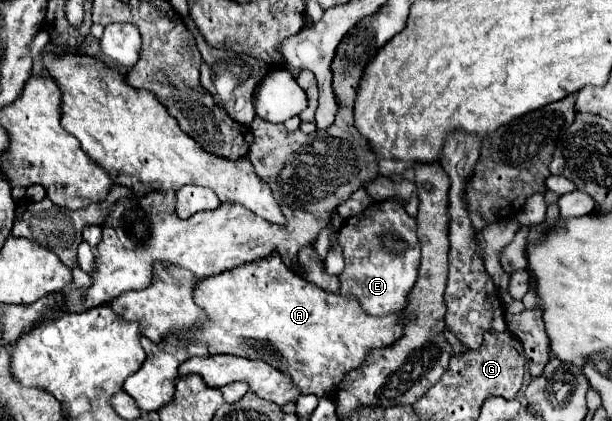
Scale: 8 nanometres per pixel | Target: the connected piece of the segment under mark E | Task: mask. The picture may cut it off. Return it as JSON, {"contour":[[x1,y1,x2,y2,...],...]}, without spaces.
{"contour":[[389,199,389,201,373,205,371,209,365,209,359,215,349,217,349,221,345,221,345,225,339,229,339,245,341,245,343,257,345,257,345,269,339,275,339,279,341,279,339,293,343,297,347,297,347,295,355,297,359,301,361,309,371,315,397,313,407,305,407,295,417,281,421,255,419,255,419,241,417,241,417,223,413,217,409,217,405,213,401,203]]}

